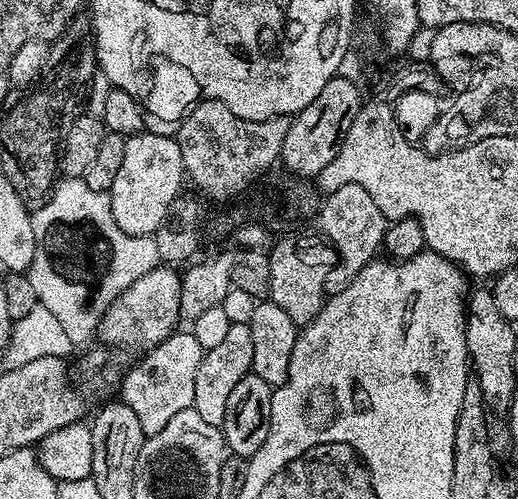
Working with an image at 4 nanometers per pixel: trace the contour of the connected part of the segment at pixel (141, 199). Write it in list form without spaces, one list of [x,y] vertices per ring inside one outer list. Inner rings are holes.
[[[145,130],[125,139],[126,154],[110,190],[114,219],[128,235],[152,236],[186,184],[182,150],[171,135]]]

